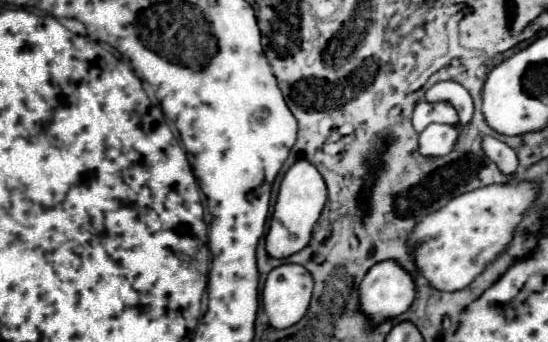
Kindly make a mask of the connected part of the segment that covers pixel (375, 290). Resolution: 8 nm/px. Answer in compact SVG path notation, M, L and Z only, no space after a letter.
M384 260L376 266L372 266L366 276L360 282L360 312L366 314L366 318L370 320L372 326L378 326L390 318L400 316L402 312L406 312L414 300L414 282L412 276L404 270L404 268L396 268L396 264L392 264L392 260Z

